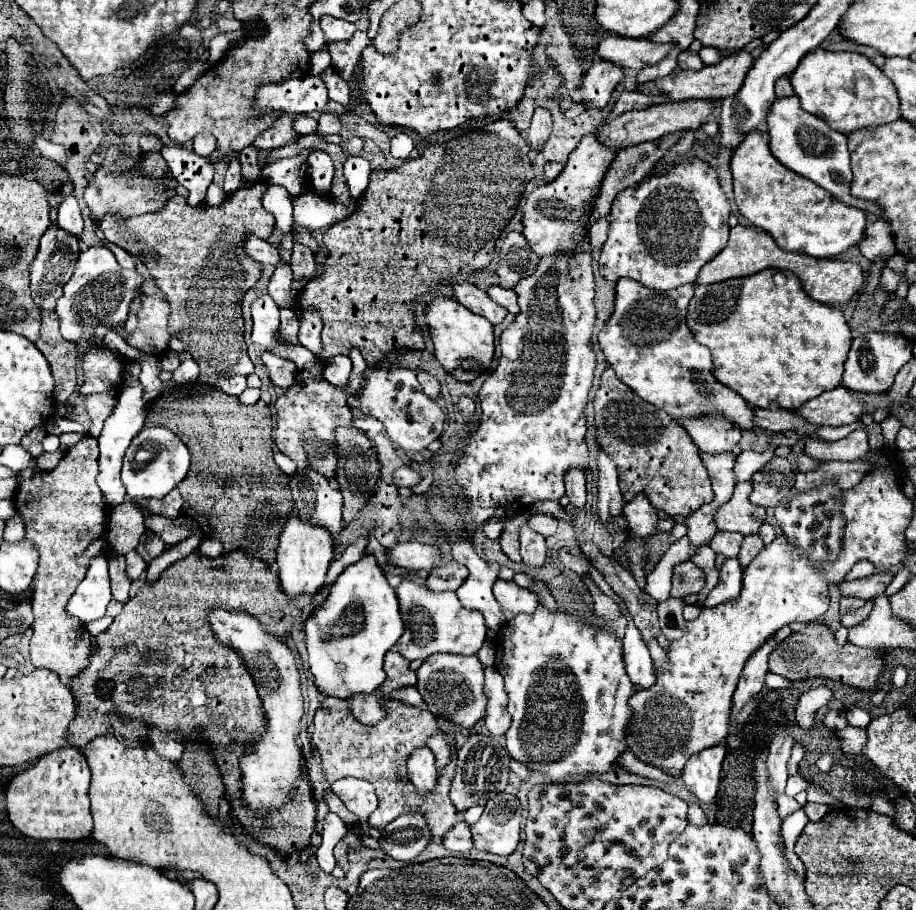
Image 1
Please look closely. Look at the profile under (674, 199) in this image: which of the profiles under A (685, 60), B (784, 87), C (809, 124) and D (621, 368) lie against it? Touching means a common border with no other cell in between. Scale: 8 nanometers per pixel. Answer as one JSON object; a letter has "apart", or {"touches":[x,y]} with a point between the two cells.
{"A":"apart","B":"apart","C":"apart","D":{"touches":[651,287]}}

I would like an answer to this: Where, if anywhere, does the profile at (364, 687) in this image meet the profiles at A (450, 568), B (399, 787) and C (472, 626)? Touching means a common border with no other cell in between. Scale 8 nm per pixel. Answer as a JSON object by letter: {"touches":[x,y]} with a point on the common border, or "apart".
{"A":"apart","B":{"touches":[336,697]},"C":{"touches":[400,617]}}

